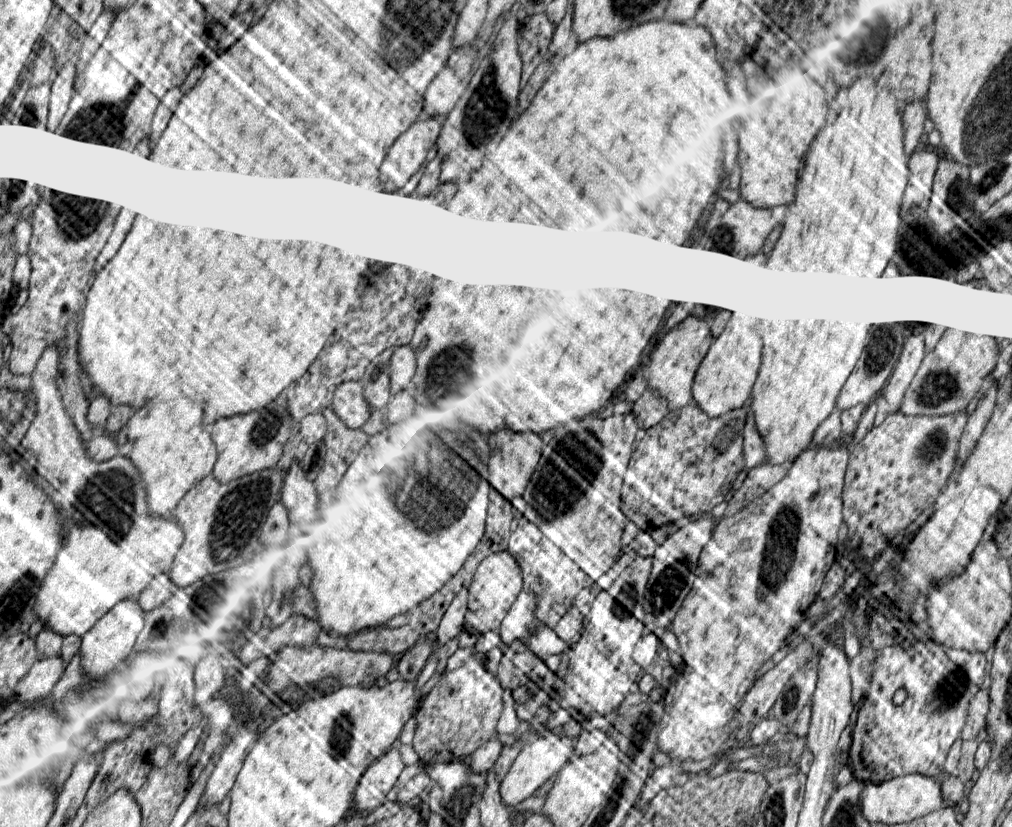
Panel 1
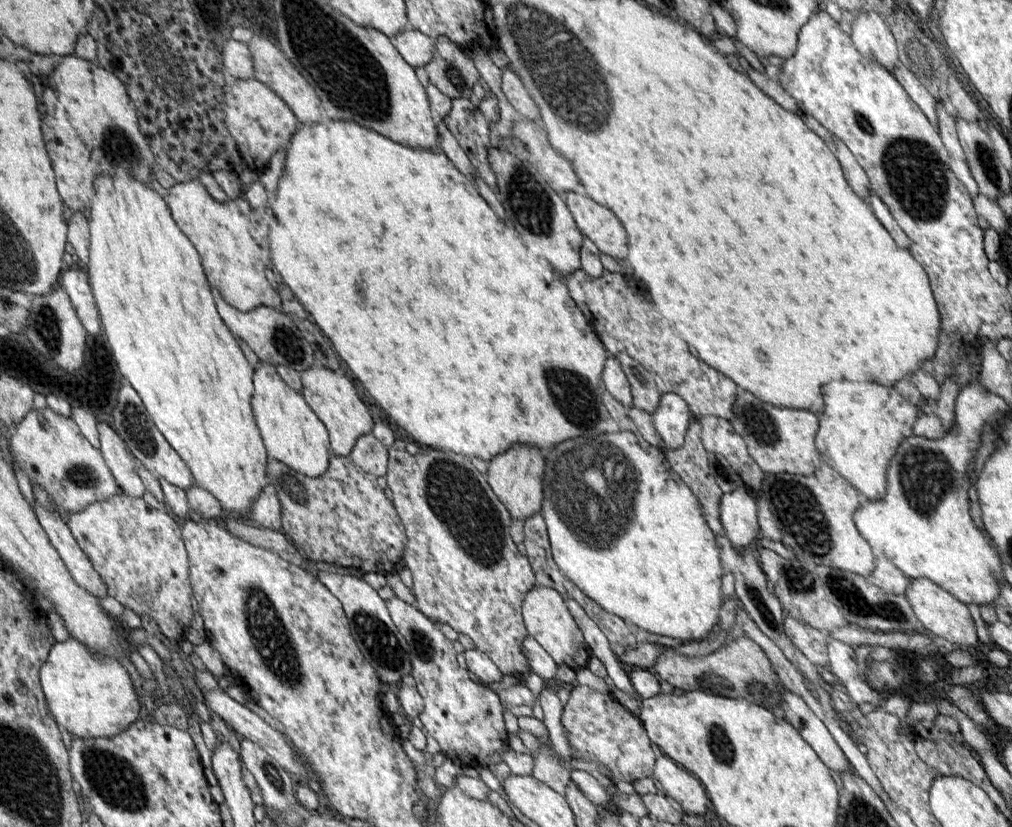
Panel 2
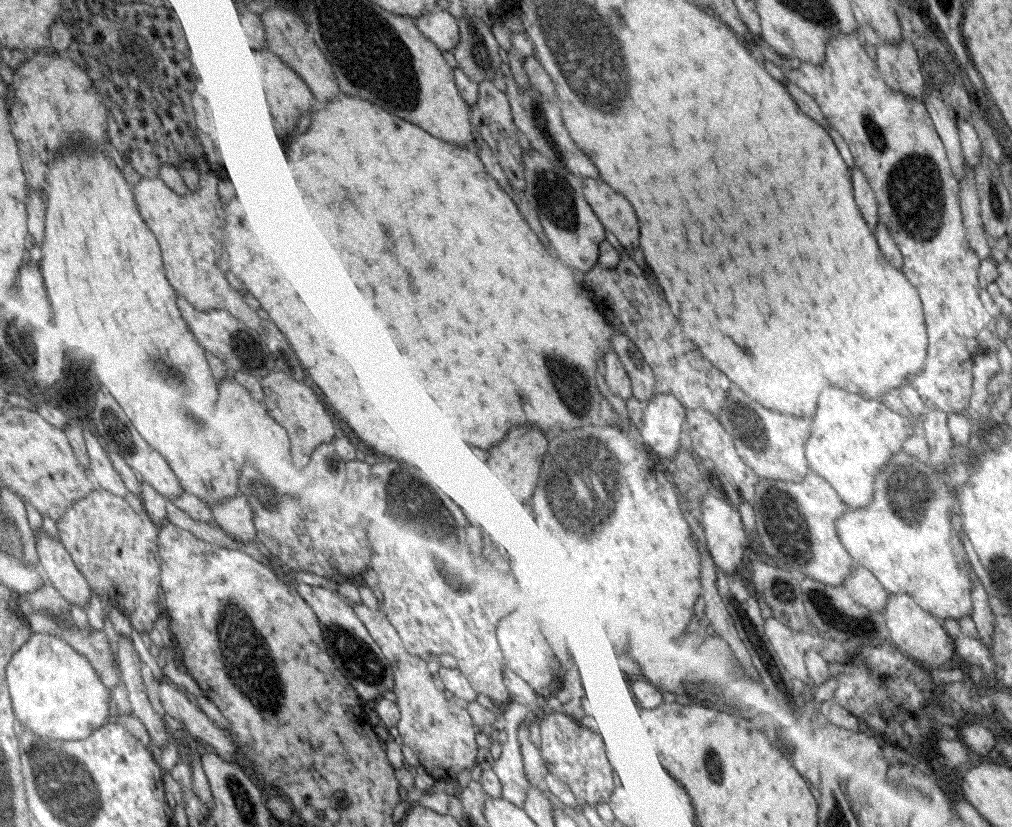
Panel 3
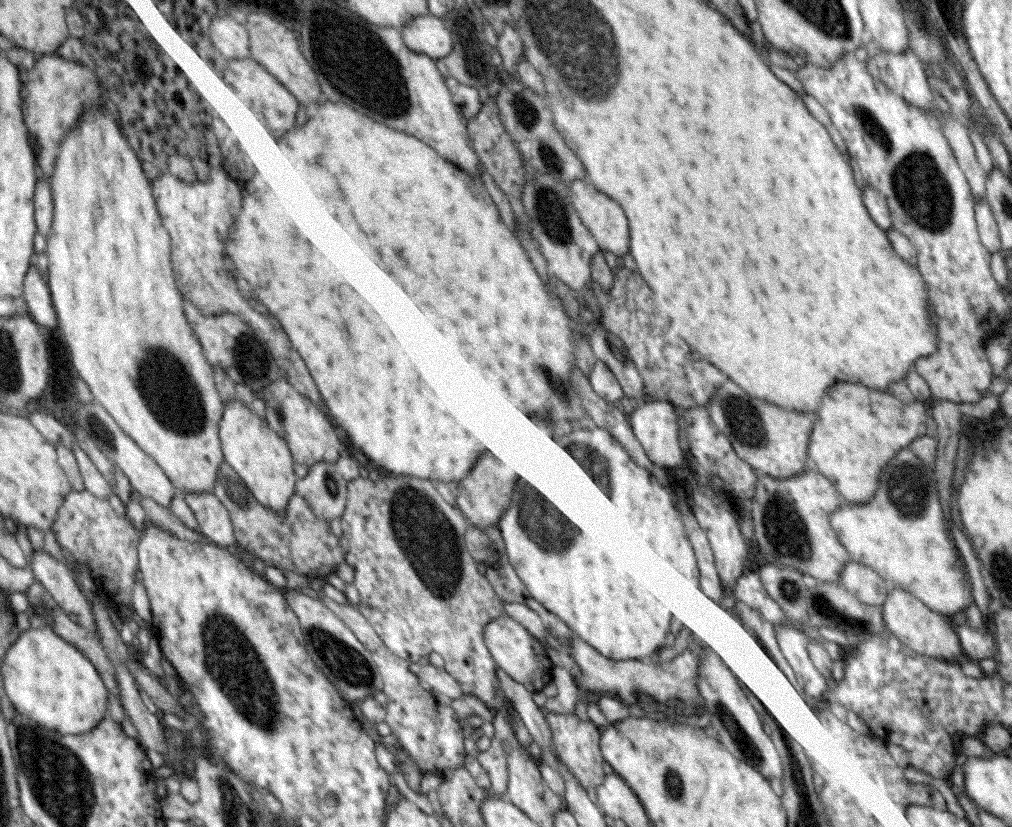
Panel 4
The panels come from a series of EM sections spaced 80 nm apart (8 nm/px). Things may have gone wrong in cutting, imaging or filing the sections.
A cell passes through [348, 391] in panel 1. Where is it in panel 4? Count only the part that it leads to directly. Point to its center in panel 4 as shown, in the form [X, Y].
[656, 423]

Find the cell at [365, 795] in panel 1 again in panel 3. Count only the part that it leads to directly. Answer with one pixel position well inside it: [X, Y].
[629, 810]

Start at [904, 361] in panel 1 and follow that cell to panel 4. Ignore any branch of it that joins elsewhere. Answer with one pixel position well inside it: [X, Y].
[95, 483]

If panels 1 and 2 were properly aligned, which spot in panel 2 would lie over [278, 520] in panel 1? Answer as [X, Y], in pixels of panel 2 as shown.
[771, 527]

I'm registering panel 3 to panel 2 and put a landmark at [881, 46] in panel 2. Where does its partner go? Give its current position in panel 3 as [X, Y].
[906, 58]

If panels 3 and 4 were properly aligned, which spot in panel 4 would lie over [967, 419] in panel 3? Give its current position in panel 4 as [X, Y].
[982, 415]

